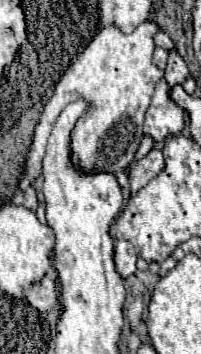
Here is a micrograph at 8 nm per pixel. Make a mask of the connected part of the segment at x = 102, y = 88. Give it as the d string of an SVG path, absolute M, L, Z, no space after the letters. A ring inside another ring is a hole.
M144 21L130 35L126 35L116 25L108 25L78 55L78 59L62 75L60 83L54 89L54 95L44 107L40 123L36 125L24 175L18 183L20 189L26 189L40 175L42 149L46 147L50 127L56 121L58 113L70 101L76 101L82 97L90 105L86 113L78 119L72 133L72 159L76 161L76 165L84 171L96 169L96 171L110 171L110 173L118 173L120 169L130 165L144 135L142 123L154 93L154 85L164 77L164 73L154 65L154 59L152 59L152 53L156 47L154 35L158 33L158 29L160 29L158 23ZM126 149L128 149L128 161L126 161Z

